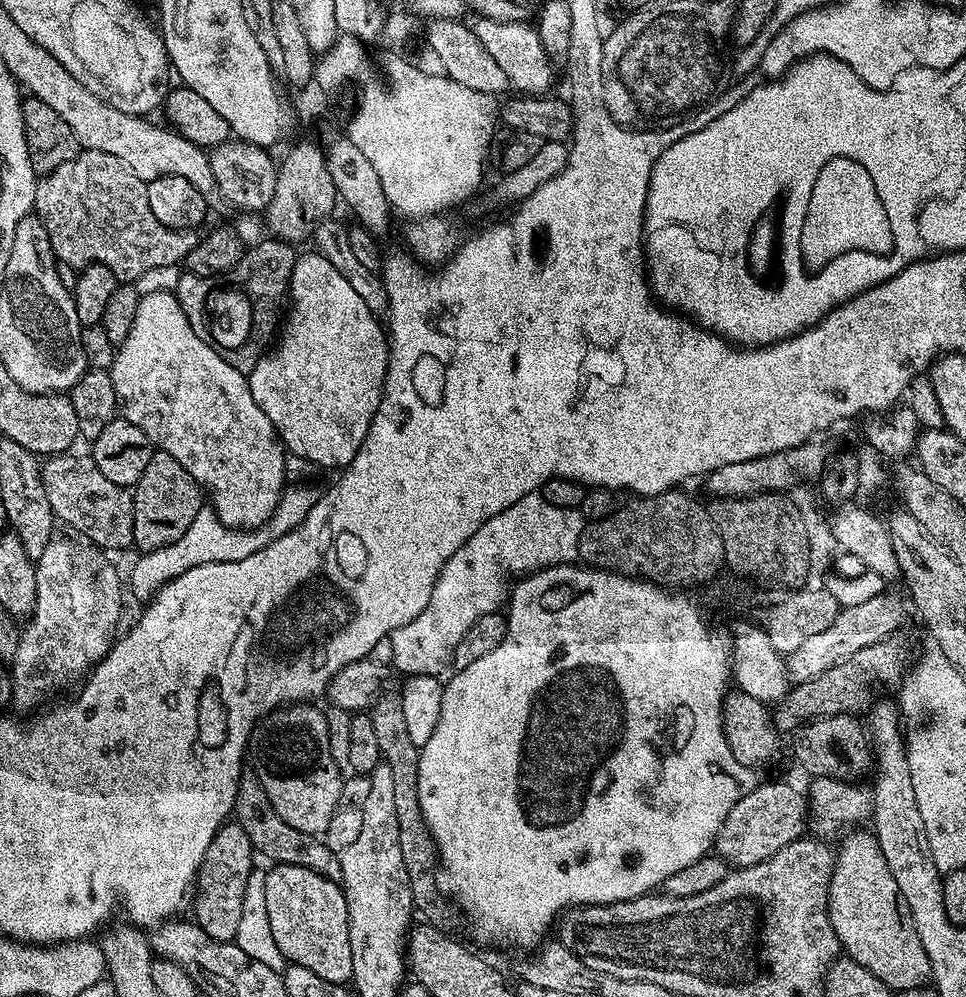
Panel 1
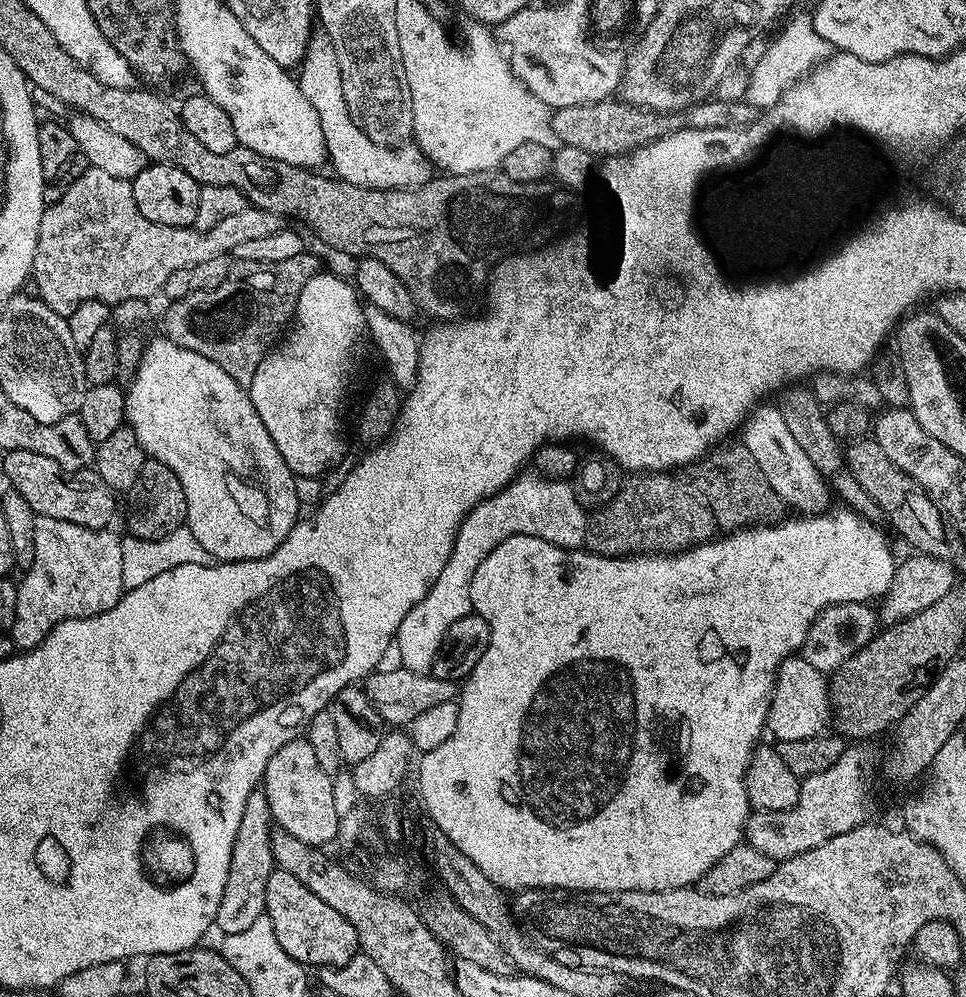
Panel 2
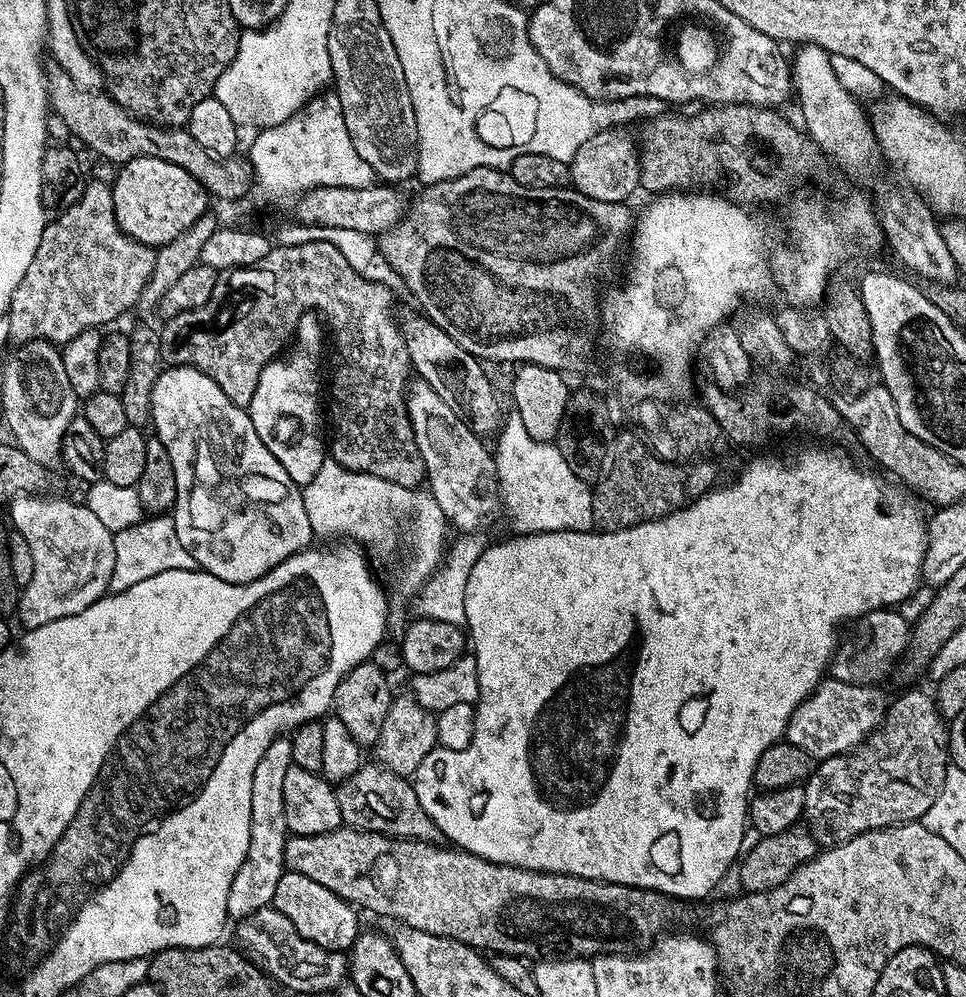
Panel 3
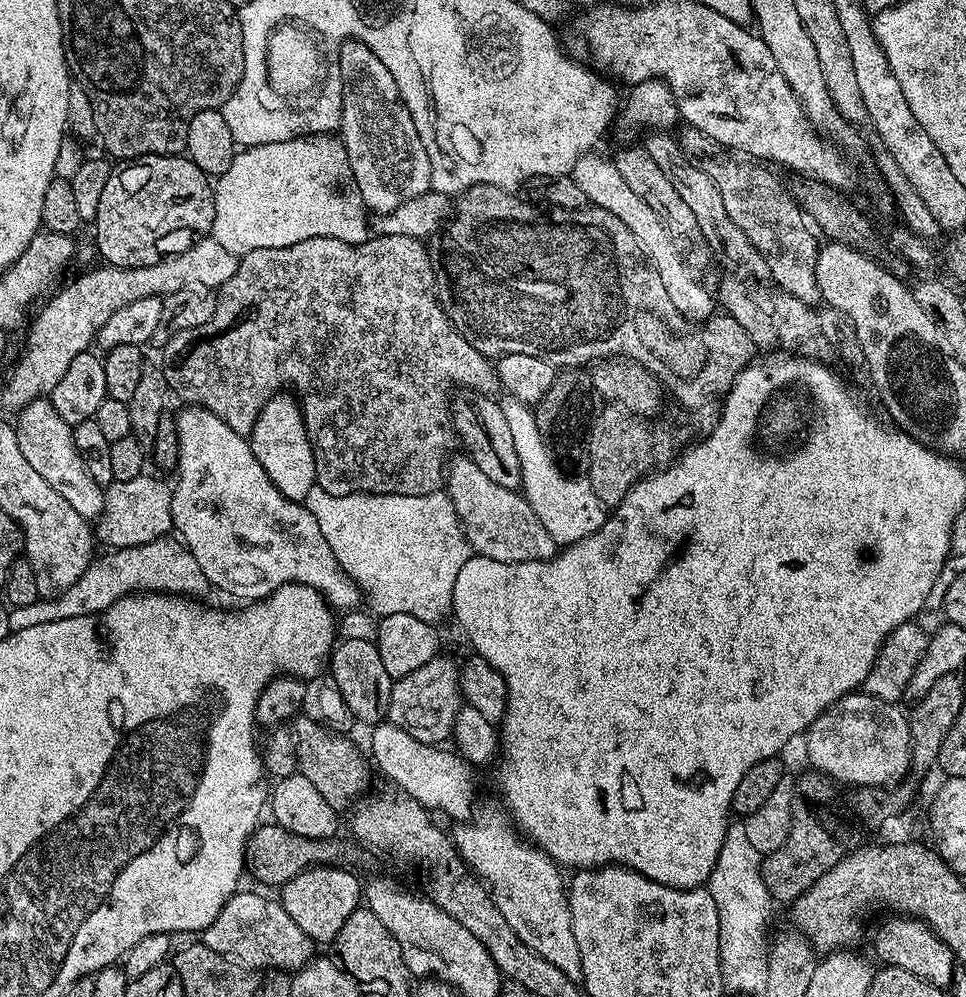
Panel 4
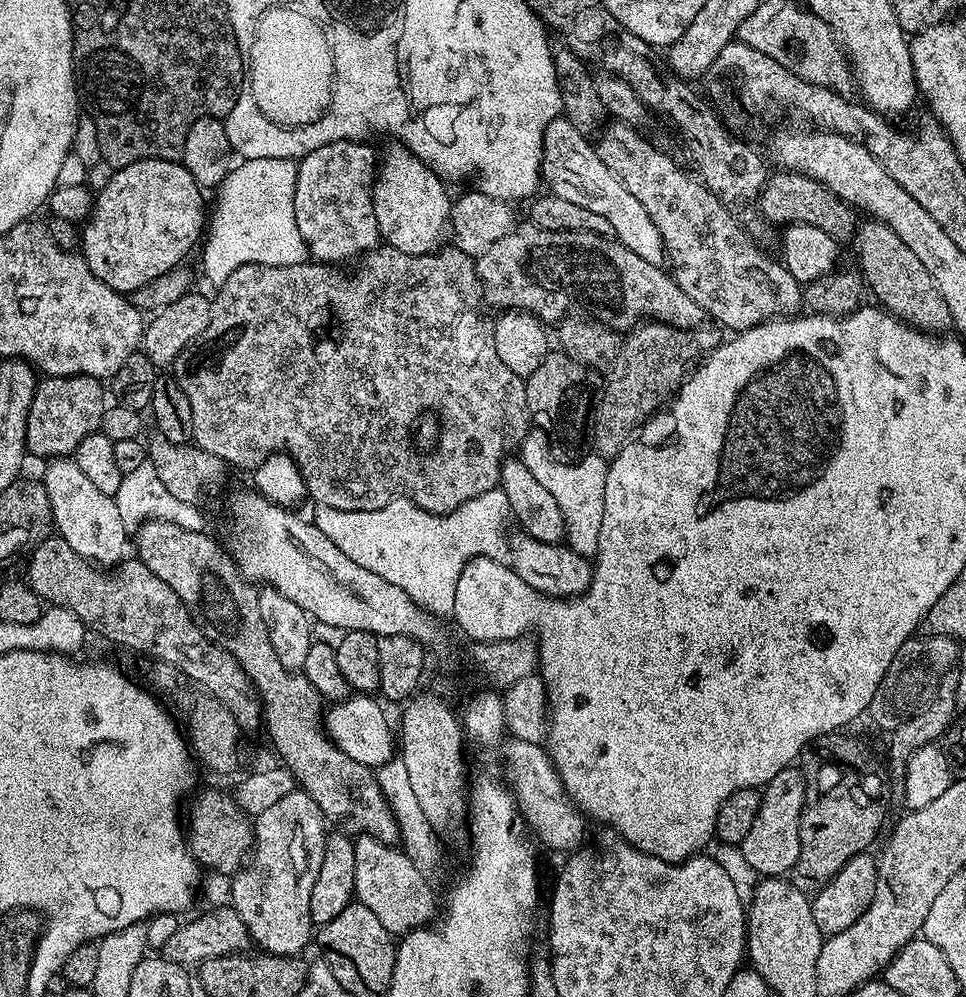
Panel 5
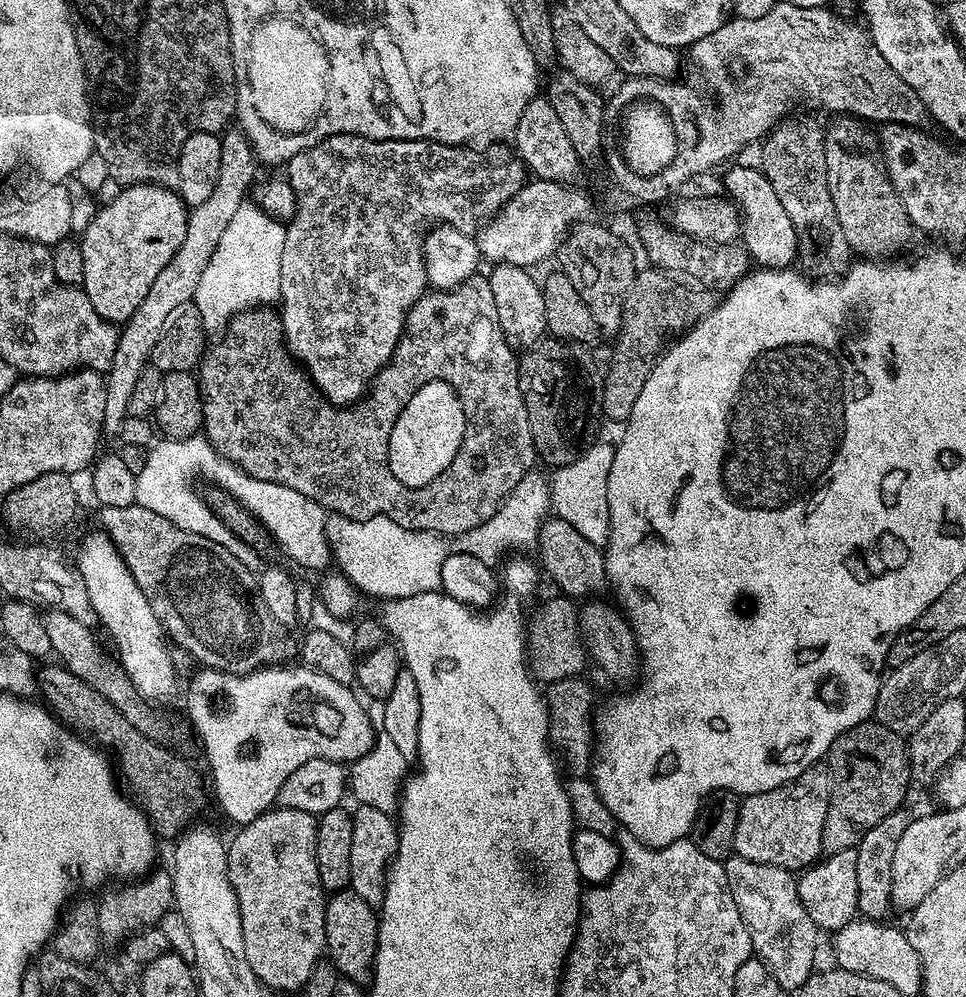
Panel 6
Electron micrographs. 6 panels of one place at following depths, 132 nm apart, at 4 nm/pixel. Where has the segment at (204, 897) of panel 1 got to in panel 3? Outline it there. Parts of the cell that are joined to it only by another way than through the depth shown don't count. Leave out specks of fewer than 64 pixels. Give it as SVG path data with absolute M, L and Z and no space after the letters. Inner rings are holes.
M279 736L266 748L261 761L255 764L251 778L251 838L250 849L238 874L234 876L227 912L231 921L239 922L271 905L278 886L278 880L286 871L284 863L285 842L290 835L286 826L285 802L283 801L283 781L286 772L293 767L293 748L289 737Z

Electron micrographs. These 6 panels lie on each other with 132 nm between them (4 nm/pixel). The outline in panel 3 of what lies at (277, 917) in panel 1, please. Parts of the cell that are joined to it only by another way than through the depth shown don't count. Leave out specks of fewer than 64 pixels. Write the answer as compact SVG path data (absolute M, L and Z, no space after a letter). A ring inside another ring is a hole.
M286 870L275 887L271 907L286 914L286 918L294 922L294 930L298 930L302 938L331 952L347 953L362 928L356 921L357 909L349 901L338 898L338 894L326 890L326 886L306 878L306 874Z

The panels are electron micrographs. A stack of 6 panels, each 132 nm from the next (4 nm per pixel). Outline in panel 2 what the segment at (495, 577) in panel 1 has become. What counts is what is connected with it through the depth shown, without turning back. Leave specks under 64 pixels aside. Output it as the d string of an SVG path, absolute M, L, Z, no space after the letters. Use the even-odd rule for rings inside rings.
M521 474L510 481L498 494L476 504L462 522L456 535L450 558L442 566L442 574L430 586L426 598L402 618L394 637L394 652L400 655L399 667L411 672L431 673L432 663L446 638L446 630L458 618L472 612L470 582L482 558L511 536L540 536L546 542L563 548L584 548L588 533L589 513L581 504L579 495L568 480L551 480L539 474Z

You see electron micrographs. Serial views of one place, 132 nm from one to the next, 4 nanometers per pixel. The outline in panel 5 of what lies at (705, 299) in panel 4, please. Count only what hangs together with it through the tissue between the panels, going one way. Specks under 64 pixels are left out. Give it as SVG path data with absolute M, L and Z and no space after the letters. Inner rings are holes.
M566 118L552 120L544 131L544 148L541 151L540 175L545 185L549 184L551 195L558 198L567 198L578 206L586 206L586 210L594 214L602 214L606 222L610 222L612 232L620 243L629 245L646 262L660 264L665 259L663 247L658 234L658 226L650 222L650 214L622 186L622 182L598 158L595 147L588 144L589 137L580 132Z

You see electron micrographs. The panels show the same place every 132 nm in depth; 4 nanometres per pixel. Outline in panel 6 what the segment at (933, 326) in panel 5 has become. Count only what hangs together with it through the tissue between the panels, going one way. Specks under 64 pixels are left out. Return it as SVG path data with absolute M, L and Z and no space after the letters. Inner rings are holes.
M840 114L833 120L836 121L824 128L826 182L830 182L830 198L834 198L834 211L838 214L839 224L842 225L842 234L846 234L846 242L857 257L899 257L899 252L911 242L912 236L914 237L914 229L890 182L888 171L884 168L877 133L865 121L854 116Z

